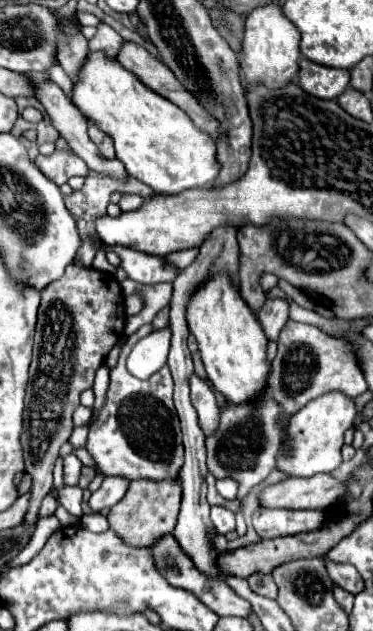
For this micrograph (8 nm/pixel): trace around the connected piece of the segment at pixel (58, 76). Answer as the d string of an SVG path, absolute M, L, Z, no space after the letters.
M55 62L51 68L49 68L49 76L65 90L67 96L71 96L71 86L73 86L73 80L65 74L65 70L61 70L61 64Z

